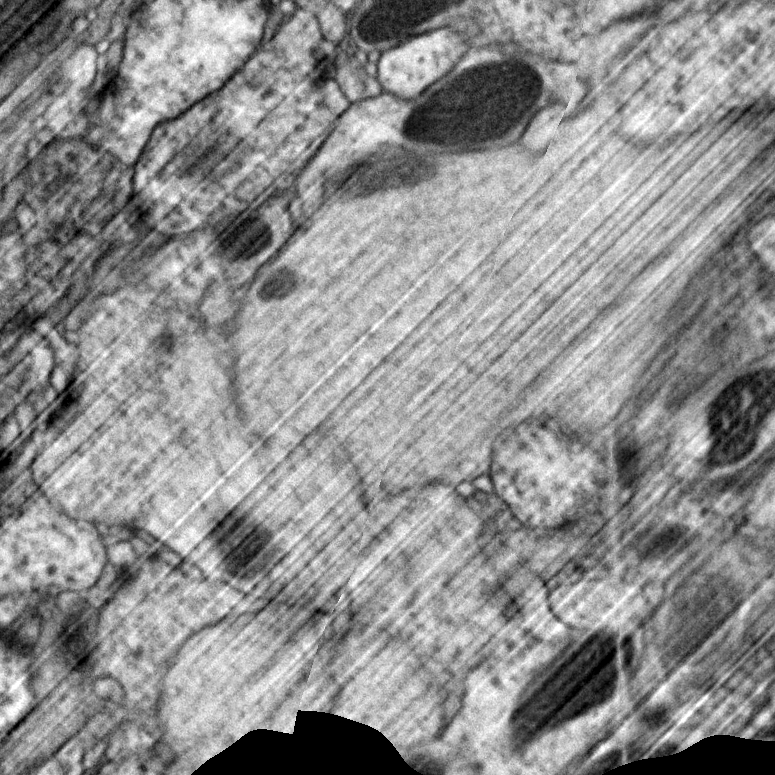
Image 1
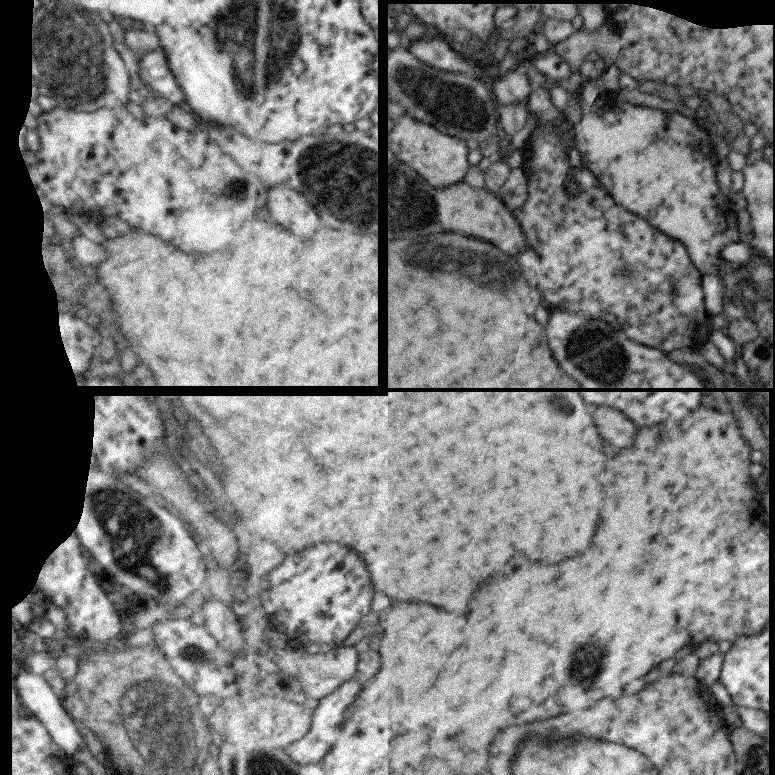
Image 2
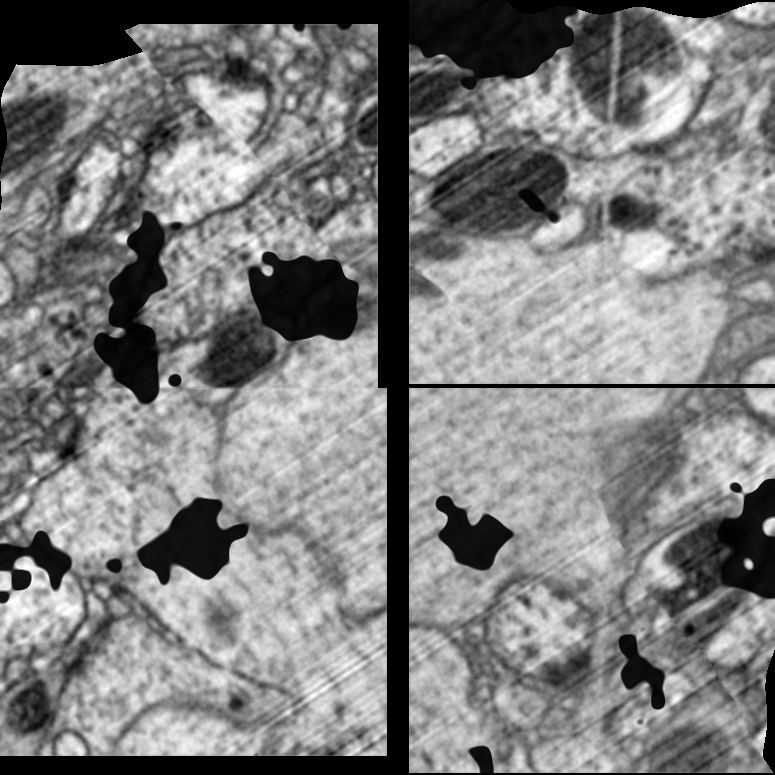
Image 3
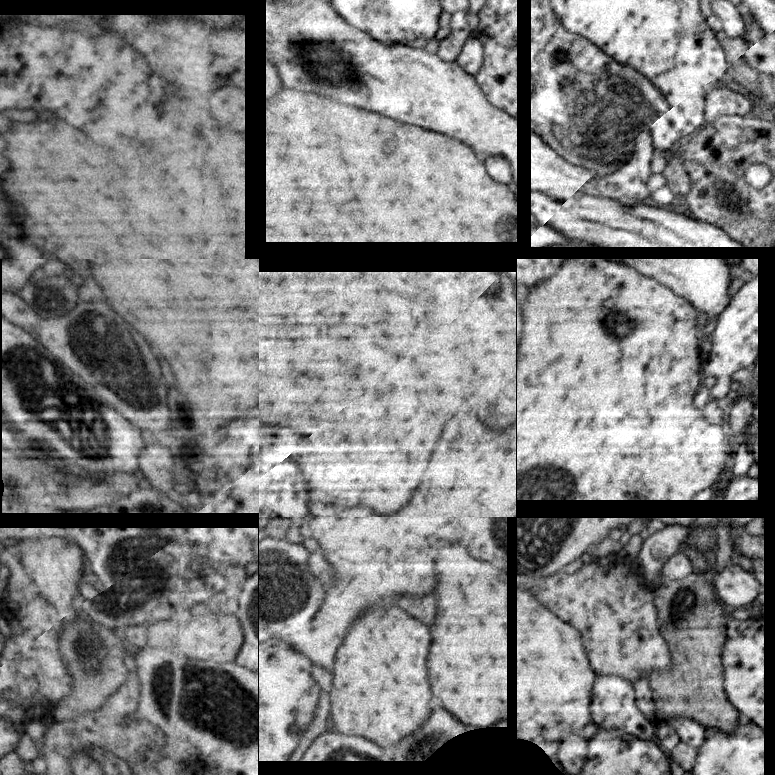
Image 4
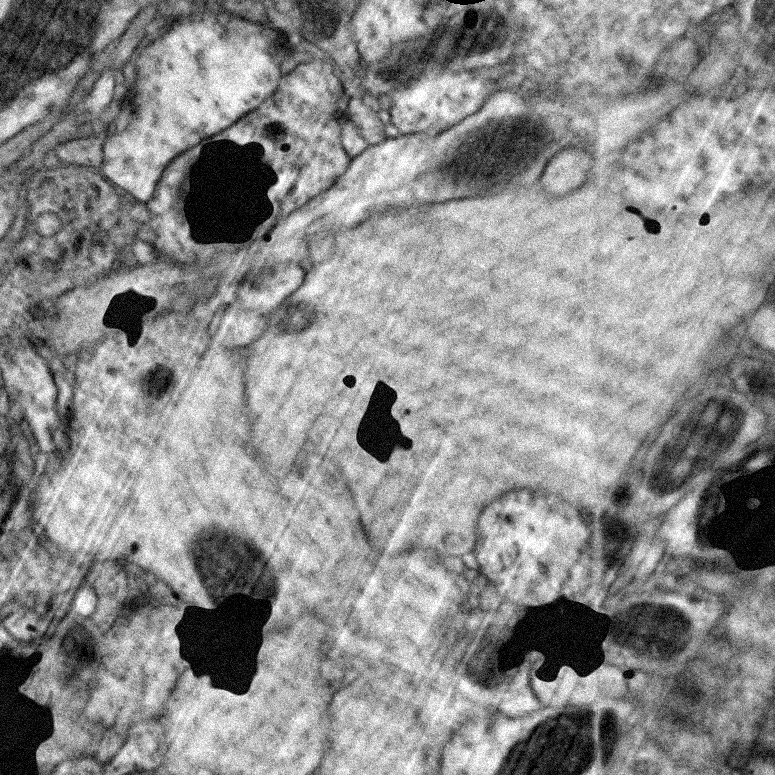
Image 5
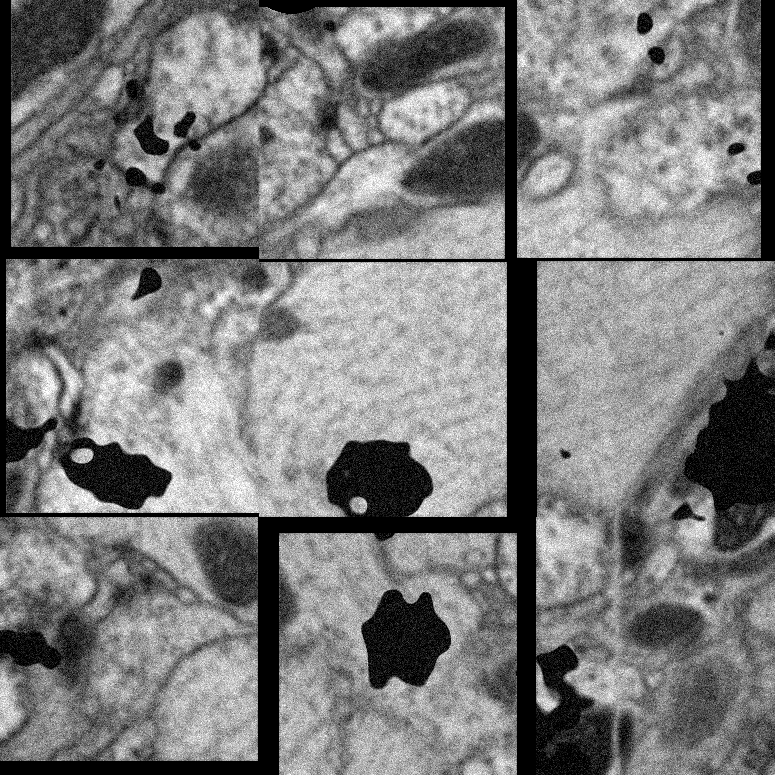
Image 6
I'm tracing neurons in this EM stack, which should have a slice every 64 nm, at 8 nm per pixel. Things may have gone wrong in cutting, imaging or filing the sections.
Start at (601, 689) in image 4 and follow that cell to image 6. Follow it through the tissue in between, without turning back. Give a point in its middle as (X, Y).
(134, 745)

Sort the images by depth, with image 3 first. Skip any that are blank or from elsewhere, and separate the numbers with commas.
3, 2, 1, 6, 5, 4

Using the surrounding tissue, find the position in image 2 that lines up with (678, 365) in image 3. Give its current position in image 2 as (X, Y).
(161, 337)

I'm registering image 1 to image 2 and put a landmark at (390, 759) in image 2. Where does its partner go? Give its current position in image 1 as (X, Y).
(454, 644)

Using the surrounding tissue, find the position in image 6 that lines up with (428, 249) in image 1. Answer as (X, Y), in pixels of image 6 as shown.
(425, 298)

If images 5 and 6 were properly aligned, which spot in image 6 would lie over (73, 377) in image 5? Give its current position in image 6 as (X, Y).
(78, 373)

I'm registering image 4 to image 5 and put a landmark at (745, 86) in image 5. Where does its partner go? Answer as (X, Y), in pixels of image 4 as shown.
(61, 20)

